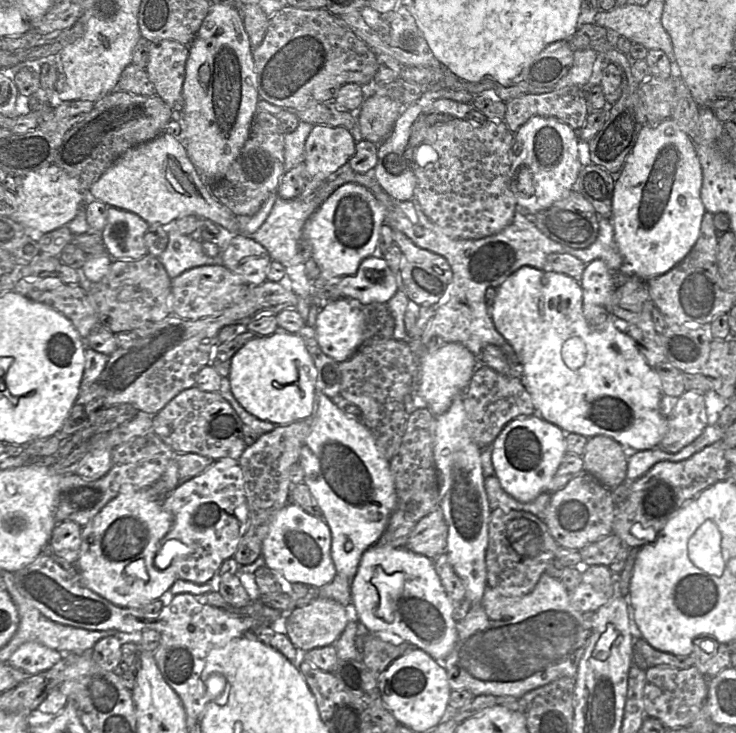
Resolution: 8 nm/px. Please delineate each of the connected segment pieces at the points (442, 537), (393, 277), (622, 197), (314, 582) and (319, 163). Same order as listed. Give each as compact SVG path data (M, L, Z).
M440 509L419 520L409 535L406 549L432 560L446 553L448 527Z
M377 254L364 259L354 275L346 276L335 281L340 289L340 298L350 299L360 306L374 302L387 303L399 290L398 274L395 274L389 268L383 256Z
M665 119L657 125L643 126L615 182L612 199L614 239L629 275L649 280L671 270L690 252L699 237L706 212L700 198L702 182L695 145L674 120Z
M291 502L271 519L261 555L265 559L264 566L276 572L284 583L303 583L321 588L337 574L331 557L331 532L323 517L308 514Z
M314 125L304 145L303 162L310 179L327 180L339 170L347 167L355 153L355 141L351 132L344 127Z

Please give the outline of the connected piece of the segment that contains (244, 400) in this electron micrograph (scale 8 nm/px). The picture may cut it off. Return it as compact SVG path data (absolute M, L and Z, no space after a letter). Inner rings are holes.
M278 329L269 336L249 341L233 356L228 379L235 399L261 420L280 426L313 415L317 370L298 334Z

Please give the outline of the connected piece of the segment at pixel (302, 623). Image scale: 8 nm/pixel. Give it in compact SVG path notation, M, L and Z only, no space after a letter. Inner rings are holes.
M318 597L287 613L286 635L300 654L313 648L335 645L349 621L345 606Z

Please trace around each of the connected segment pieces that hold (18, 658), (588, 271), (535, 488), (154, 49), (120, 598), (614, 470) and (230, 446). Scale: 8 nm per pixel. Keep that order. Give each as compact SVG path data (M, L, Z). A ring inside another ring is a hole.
M26 642L11 655L8 664L26 675L52 668L61 660L61 653L36 642Z
M600 259L586 264L580 281L583 304L605 308L616 288L617 275L617 273L610 271Z
M538 414L517 417L506 424L491 446L494 475L504 491L523 503L547 492L551 479L567 454L565 435L558 426Z
M174 40L151 42L146 66L148 78L159 96L172 110L181 112L184 101L182 87L189 45Z
M143 490L119 493L82 528L79 557L75 565L87 587L114 605L126 608L141 608L144 604L159 599L178 579L174 562L164 570L159 570L154 565L159 542L170 531L172 524L172 515L163 508L162 501L148 498ZM137 559L144 560L149 575L146 582L125 575L126 566Z
M603 435L589 438L582 460L584 470L606 488L624 483L628 457L622 445L612 438Z
M192 387L180 392L152 417L152 432L175 453L196 453L212 460L230 458L239 461L247 445L242 432L243 422L231 404L219 392L205 392Z

